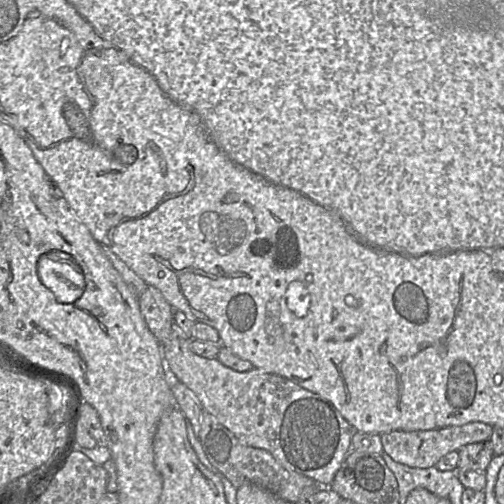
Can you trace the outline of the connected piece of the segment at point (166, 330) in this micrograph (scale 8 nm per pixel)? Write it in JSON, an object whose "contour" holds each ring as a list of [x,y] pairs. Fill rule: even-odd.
{"contour":[[[150,285],[137,297],[140,312],[150,332],[160,345],[167,342],[173,332],[174,308],[157,288]]]}

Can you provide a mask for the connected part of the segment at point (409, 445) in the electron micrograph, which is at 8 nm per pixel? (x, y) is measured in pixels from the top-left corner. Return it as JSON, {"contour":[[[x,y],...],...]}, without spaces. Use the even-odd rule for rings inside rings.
{"contour":[[[476,421],[464,425],[448,426],[432,430],[394,430],[389,433],[381,434],[381,442],[383,452],[396,462],[415,468],[429,468],[435,466],[437,462],[449,452],[458,451],[467,444],[488,441],[493,428],[494,427],[488,423]]]}

